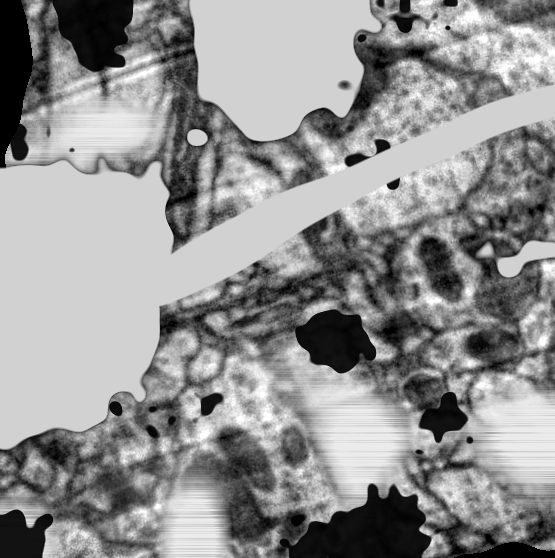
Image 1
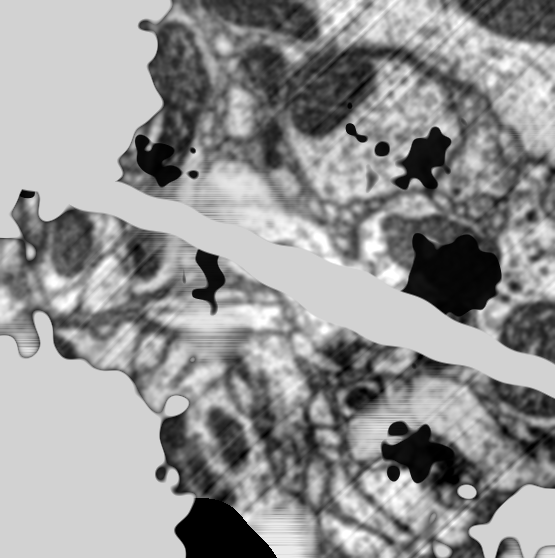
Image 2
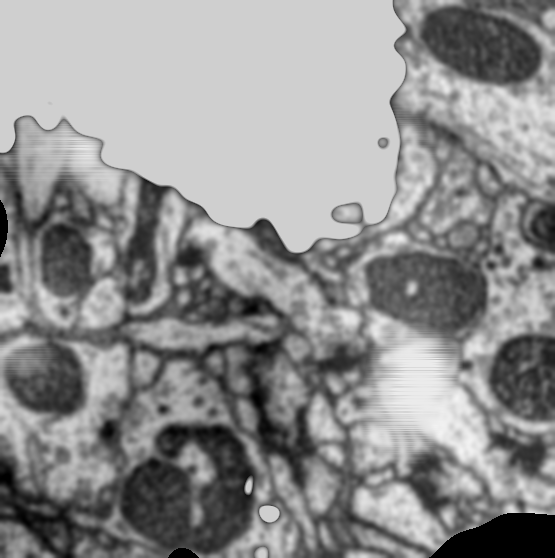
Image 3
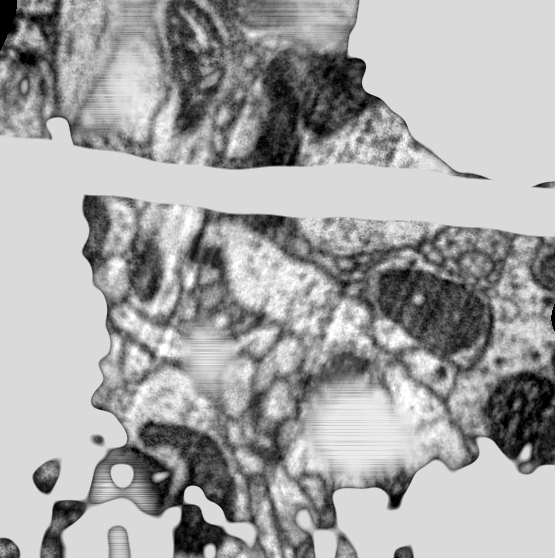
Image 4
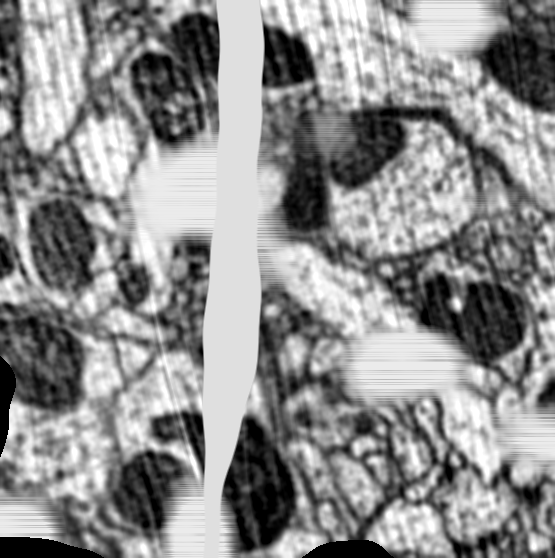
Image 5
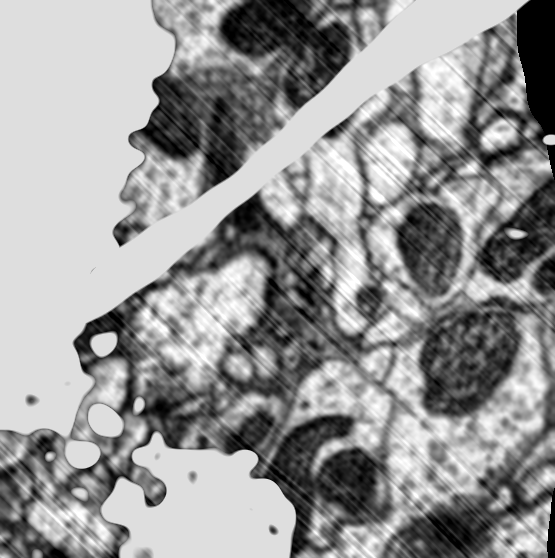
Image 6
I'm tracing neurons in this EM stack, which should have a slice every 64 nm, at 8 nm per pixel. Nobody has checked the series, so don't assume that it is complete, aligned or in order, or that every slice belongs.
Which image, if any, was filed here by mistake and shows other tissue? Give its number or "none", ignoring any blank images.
none

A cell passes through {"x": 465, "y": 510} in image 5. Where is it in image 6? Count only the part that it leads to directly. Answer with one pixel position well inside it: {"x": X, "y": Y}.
{"x": 80, "y": 527}

